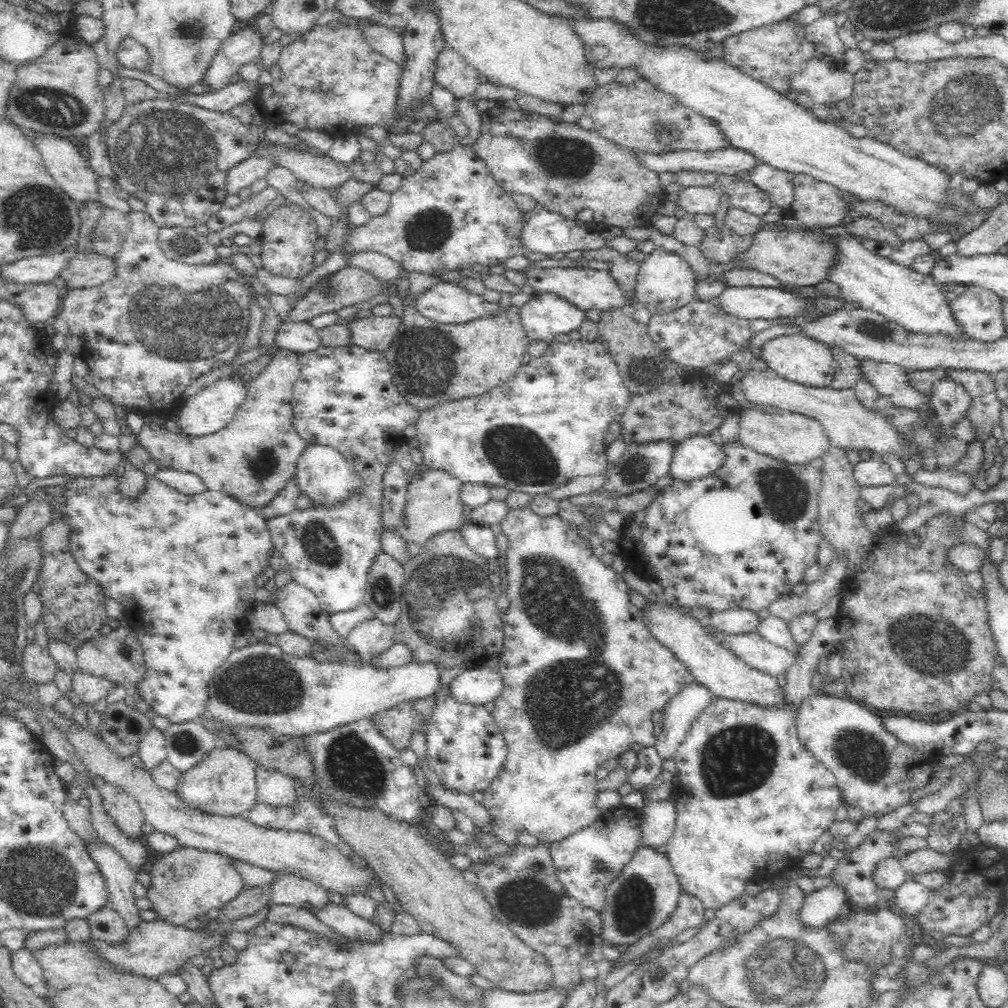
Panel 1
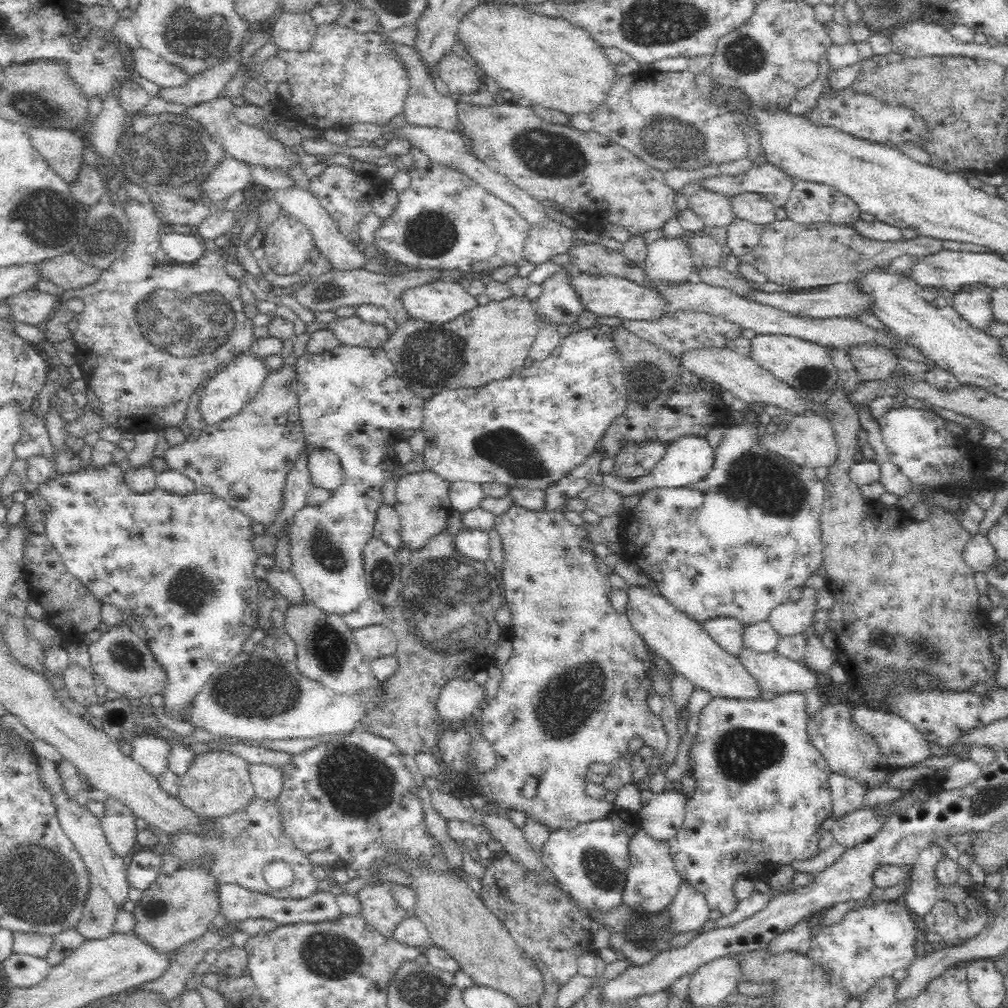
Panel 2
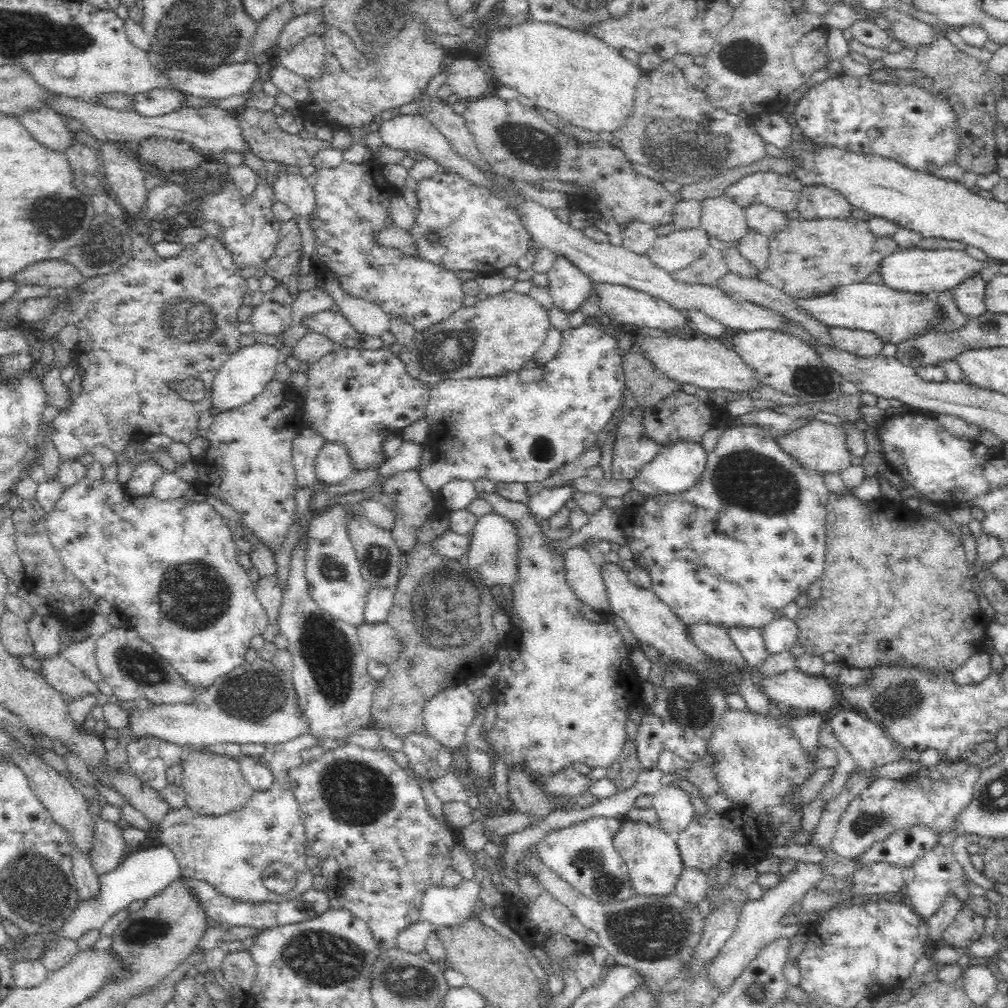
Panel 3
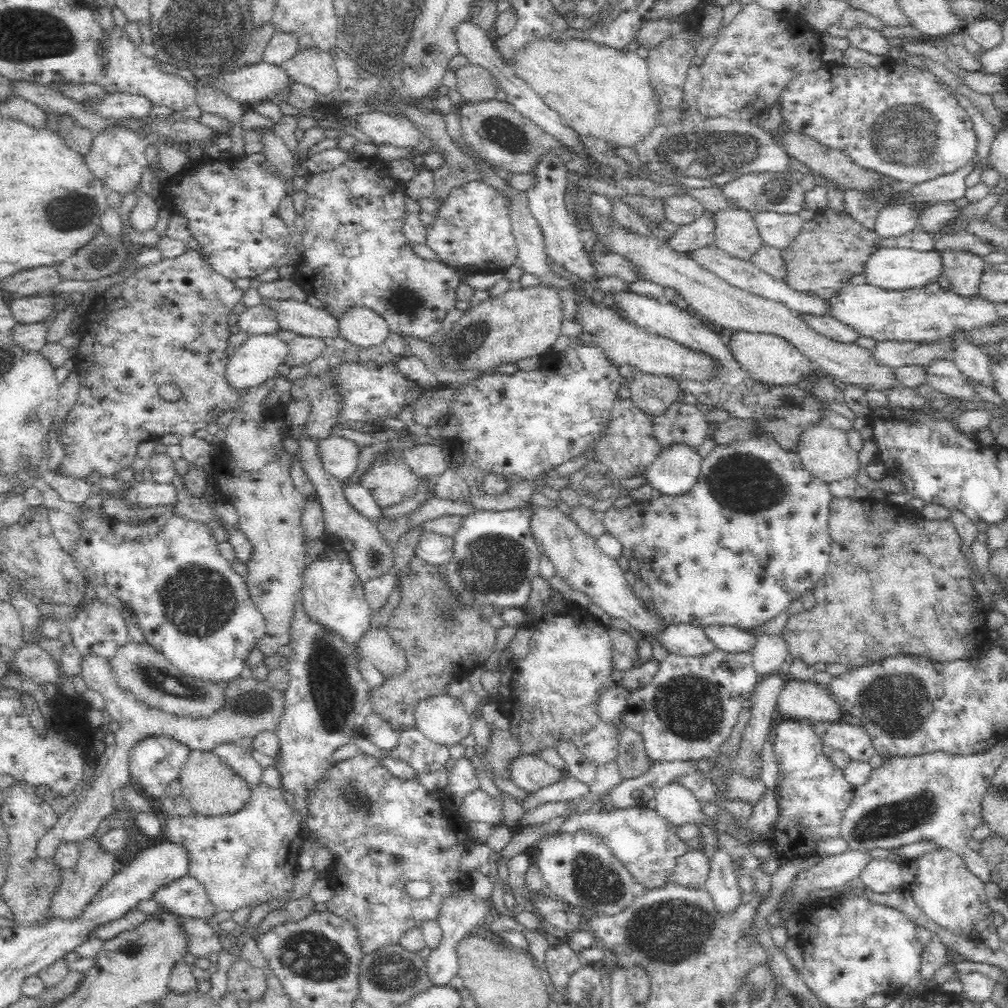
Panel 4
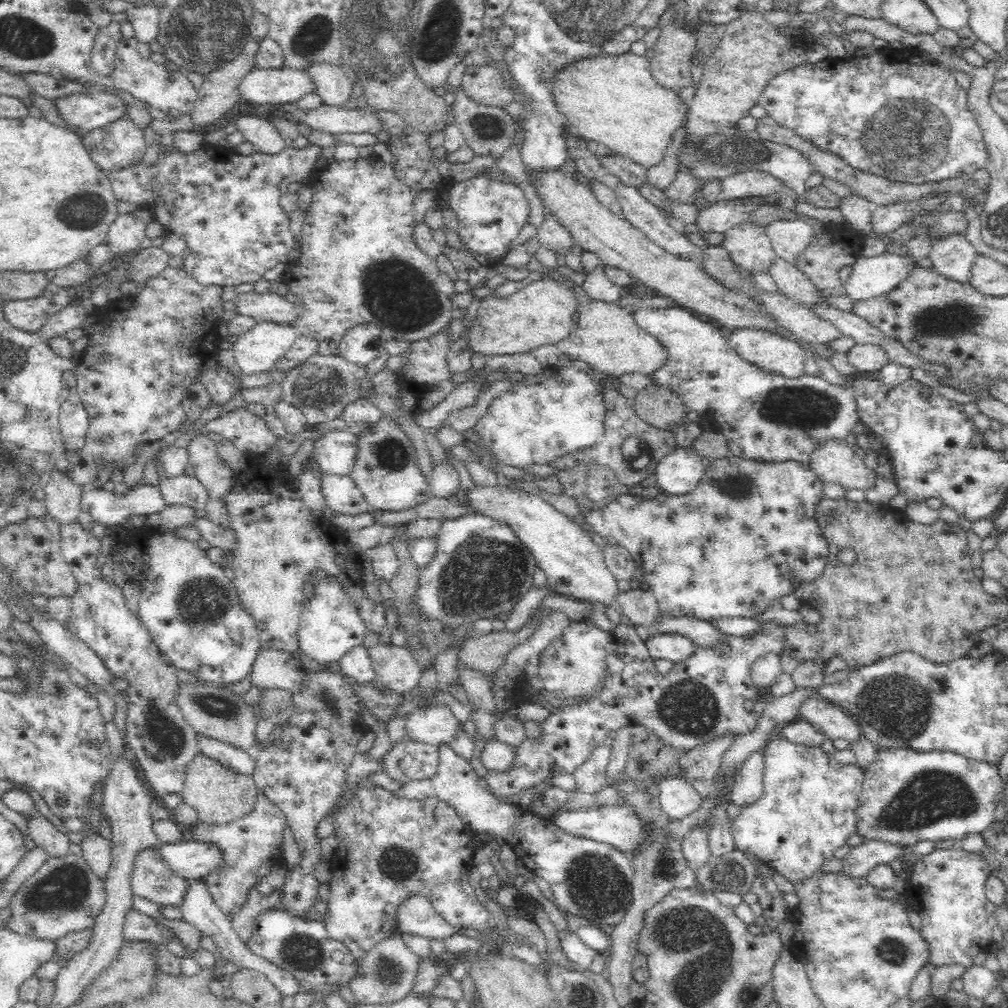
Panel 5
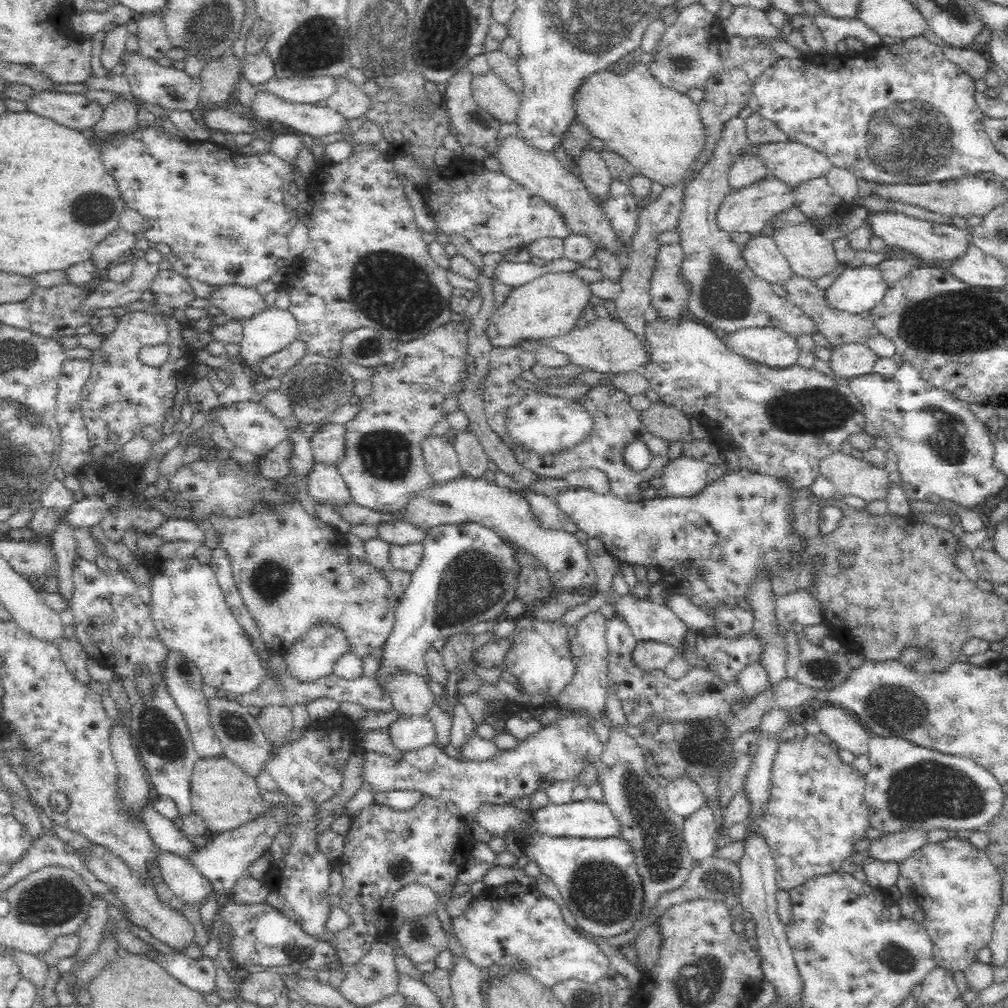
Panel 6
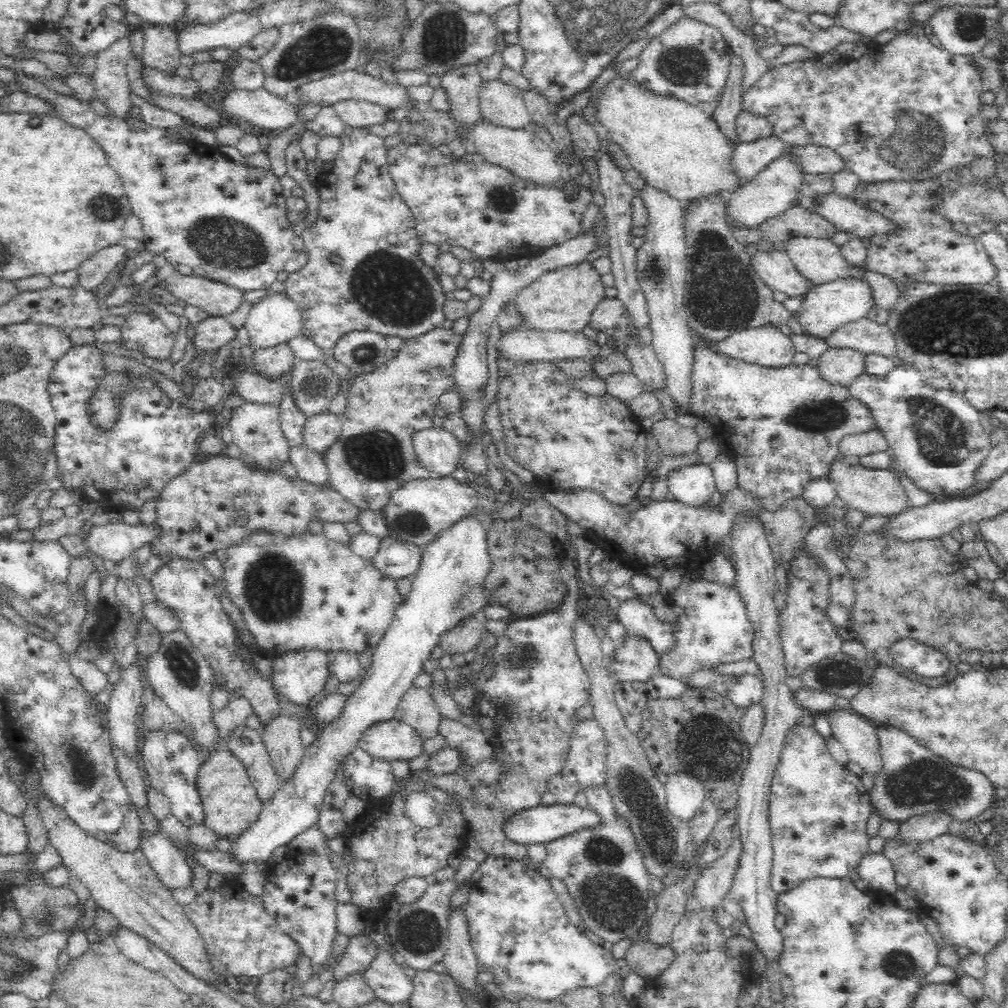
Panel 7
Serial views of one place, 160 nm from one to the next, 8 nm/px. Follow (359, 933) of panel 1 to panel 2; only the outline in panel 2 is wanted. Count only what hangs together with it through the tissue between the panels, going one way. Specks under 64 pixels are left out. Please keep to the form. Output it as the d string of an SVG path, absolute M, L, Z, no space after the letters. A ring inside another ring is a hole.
M234 882L221 884L220 899L220 920L226 919L242 922L248 918L268 918L274 921L276 925L283 925L297 922L340 923L344 916L342 910L340 910L340 906L338 906L337 898L326 891L319 891L317 894L303 900L283 900L272 897L267 893L246 888Z

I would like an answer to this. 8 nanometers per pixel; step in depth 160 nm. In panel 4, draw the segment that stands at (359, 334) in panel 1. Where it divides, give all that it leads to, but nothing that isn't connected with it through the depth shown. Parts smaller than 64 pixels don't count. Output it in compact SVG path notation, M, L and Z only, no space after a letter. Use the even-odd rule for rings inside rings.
M263 297L262 303L274 305L274 309L278 311L280 329L288 329L296 335L311 336L323 341L342 337L339 317L328 309L315 308L308 302L268 300Z

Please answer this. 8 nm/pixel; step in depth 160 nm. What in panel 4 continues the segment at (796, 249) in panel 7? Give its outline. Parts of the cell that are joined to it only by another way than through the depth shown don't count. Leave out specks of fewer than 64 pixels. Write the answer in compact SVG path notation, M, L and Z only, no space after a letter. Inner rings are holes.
M769 210L753 212L753 221L761 236L762 242L781 249L790 244L803 220L795 214L780 214Z

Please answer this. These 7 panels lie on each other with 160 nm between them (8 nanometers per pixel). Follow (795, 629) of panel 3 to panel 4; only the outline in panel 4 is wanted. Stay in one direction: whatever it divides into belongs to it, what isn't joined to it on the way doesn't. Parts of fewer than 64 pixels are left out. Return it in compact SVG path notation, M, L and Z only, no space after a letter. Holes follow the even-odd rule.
M764 632L764 634L758 634L756 639L756 646L752 652L755 677L778 672L789 654L785 636L782 632L778 634Z

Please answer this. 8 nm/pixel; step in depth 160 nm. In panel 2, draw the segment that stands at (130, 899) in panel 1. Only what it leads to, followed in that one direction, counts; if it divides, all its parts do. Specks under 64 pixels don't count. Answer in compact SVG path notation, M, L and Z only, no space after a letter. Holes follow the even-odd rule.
M38 756L38 765L40 765L42 781L53 790L54 805L57 806L58 819L60 819L63 832L69 836L69 840L81 854L93 882L102 887L116 905L116 909L122 911L124 902L129 900L128 890L131 888L128 877L128 860L124 856L117 856L114 853L112 846L106 839L99 819L92 816L85 807L81 807L75 800L67 799L67 794L62 790L60 784L61 780L56 763L52 764L50 761Z

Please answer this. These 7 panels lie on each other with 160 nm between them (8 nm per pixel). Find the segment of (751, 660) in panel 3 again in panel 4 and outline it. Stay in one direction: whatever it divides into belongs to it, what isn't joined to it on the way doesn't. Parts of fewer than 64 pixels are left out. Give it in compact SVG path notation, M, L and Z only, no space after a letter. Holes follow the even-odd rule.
M736 625L704 627L706 635L716 644L717 649L729 653L752 653L756 646L756 635Z

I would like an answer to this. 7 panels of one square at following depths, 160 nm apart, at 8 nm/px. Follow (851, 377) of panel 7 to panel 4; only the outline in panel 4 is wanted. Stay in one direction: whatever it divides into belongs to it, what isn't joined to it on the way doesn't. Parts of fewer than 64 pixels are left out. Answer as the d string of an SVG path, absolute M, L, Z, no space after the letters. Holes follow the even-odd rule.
M948 335L924 342L878 342L873 352L880 362L900 369L908 366L930 367L940 360L953 361L957 348L954 337Z

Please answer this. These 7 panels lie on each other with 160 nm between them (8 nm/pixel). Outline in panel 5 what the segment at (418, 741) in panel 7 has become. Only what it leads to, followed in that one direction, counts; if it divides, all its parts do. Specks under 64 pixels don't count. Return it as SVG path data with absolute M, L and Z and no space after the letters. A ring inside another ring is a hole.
M446 704L418 706L406 719L407 734L428 744L449 744L463 728Z

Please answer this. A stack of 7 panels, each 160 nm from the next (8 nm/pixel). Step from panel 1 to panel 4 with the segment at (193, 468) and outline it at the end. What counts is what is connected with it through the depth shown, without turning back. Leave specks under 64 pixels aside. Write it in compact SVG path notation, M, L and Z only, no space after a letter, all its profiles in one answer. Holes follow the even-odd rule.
M271 379L264 382L259 388L240 395L238 402L232 407L234 417L230 416L230 424L225 428L224 448L215 448L214 464L212 464L211 474L208 476L217 497L224 502L227 501L237 510L238 522L236 526L246 534L248 540L254 545L254 558L250 564L246 564L248 574L244 577L250 597L253 598L254 604L266 619L264 637L257 645L257 648L266 657L275 655L281 646L288 645L290 642L288 627L293 615L295 595L297 590L303 586L303 572L306 566L316 558L316 555L325 549L326 544L323 539L306 545L301 538L301 516L309 500L300 495L293 486L290 472L295 455L289 454L288 450L284 448L285 434L283 426L280 425L283 407L269 402L275 384L276 380Z

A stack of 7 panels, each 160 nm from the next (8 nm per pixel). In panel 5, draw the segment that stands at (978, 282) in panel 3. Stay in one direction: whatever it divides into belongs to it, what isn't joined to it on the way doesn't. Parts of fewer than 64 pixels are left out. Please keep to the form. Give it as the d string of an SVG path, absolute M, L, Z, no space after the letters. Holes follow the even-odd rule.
M952 234L944 240L938 240L928 254L933 269L943 277L966 284L972 276L974 260L978 252L970 241L961 234Z

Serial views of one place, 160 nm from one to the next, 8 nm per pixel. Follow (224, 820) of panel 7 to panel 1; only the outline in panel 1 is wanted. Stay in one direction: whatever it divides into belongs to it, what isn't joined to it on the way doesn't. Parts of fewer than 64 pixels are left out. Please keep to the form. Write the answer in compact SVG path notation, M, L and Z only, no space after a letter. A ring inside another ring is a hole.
M218 745L202 758L202 762L181 774L174 791L188 808L211 815L243 816L258 803L257 768L257 764L246 753Z

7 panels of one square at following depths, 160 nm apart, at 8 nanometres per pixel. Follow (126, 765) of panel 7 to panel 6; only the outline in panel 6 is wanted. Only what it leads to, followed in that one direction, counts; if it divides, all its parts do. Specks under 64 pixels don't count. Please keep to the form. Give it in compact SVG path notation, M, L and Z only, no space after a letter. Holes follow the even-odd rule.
M152 804L144 808L142 819L153 842L164 853L168 852L186 858L186 853L194 850L195 846L186 839L184 832L176 829L172 819L162 816L152 807Z

